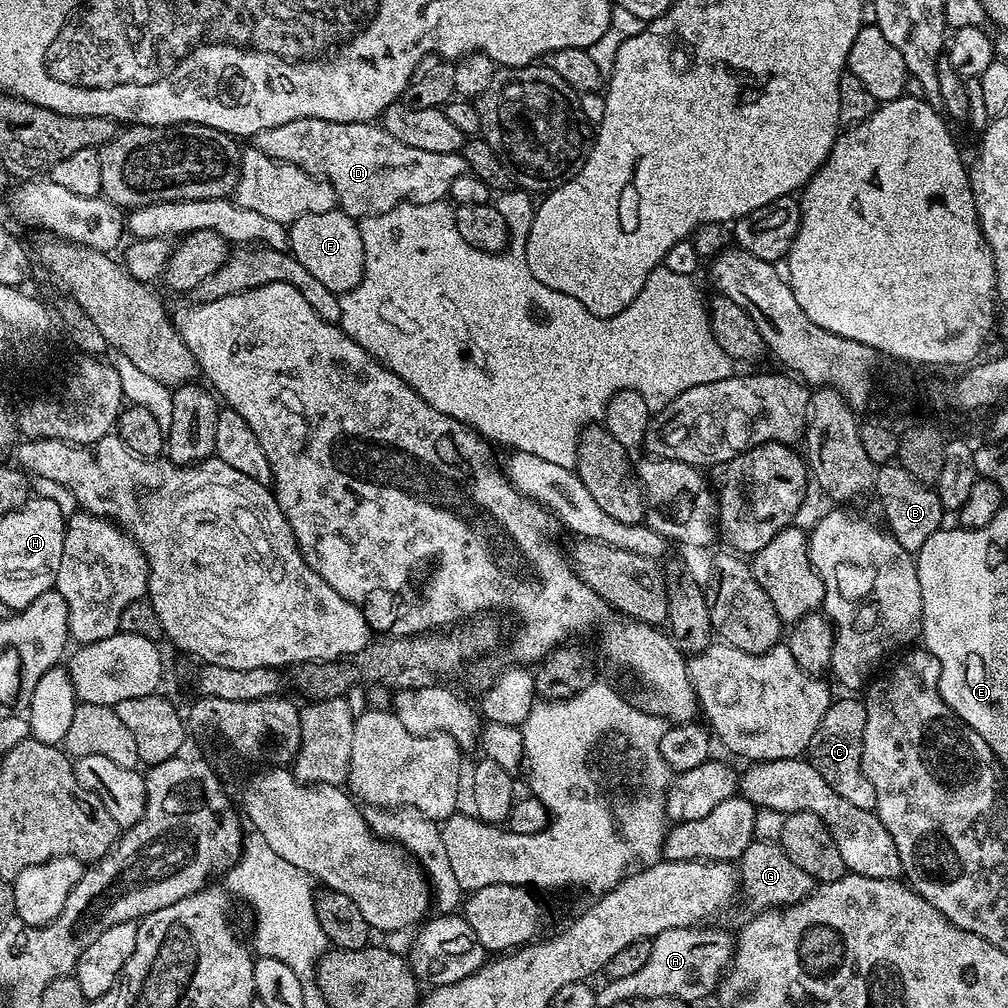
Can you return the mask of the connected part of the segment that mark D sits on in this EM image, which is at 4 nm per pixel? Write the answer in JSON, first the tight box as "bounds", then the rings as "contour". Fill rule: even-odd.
{"bounds":[254,117,468,218],"contour":[[[314,117],[298,118],[282,126],[262,130],[254,138],[254,146],[270,158],[293,164],[306,170],[313,178],[325,180],[334,190],[338,208],[355,218],[377,216],[401,202],[435,204],[443,201],[450,190],[450,182],[468,171],[468,163],[460,152],[430,154],[430,150],[417,150],[414,146],[406,146],[406,142],[398,142],[398,138],[386,134],[384,127],[376,122],[351,124]]]}

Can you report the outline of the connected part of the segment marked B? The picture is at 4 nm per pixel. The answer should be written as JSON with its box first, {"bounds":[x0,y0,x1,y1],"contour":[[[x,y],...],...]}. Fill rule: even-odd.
{"bounds":[874,463,946,553],"contour":[[[899,463],[881,464],[877,467],[874,496],[880,499],[880,504],[884,507],[884,516],[888,519],[887,527],[891,534],[908,553],[920,552],[922,546],[926,546],[926,538],[940,531],[945,523],[946,513],[935,487],[914,478]]]}

